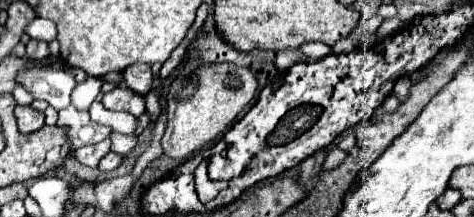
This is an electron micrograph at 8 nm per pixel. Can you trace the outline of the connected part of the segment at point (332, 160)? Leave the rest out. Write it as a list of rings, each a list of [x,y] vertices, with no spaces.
[[[332,148],[330,150],[330,154],[326,156],[326,160],[324,160],[322,170],[330,170],[332,168],[336,168],[338,164],[342,164],[342,160],[346,158],[346,152],[342,152],[340,148]]]

